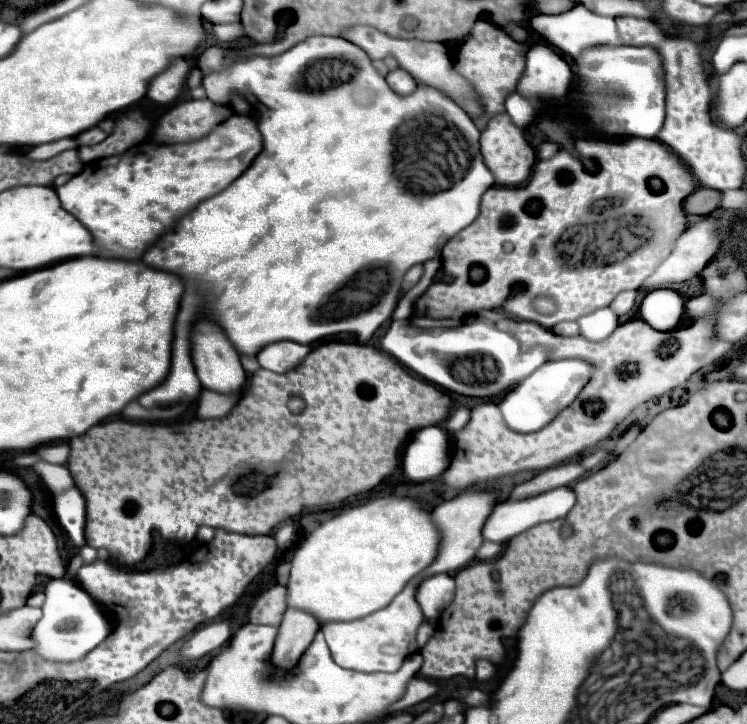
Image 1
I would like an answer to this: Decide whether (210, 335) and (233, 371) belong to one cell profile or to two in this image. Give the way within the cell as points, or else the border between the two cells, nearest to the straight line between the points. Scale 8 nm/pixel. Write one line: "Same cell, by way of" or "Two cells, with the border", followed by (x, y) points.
Same cell, by way of (230, 361)

